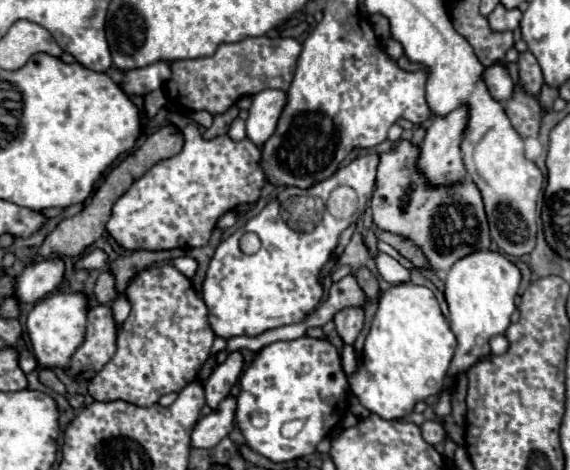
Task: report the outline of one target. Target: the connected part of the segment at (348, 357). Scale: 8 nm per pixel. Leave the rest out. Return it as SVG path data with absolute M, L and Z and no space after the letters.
M344 345L344 349L342 349L342 367L344 367L346 375L354 373L354 369L358 367L358 363L356 363L356 353L354 353L354 349L352 349L350 345Z

